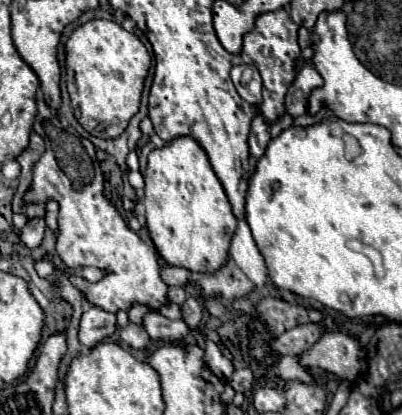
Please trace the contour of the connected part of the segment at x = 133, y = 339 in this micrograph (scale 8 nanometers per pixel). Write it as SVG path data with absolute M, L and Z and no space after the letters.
M127 325L127 329L121 329L121 339L133 347L133 349L145 349L151 345L151 337L141 325Z

